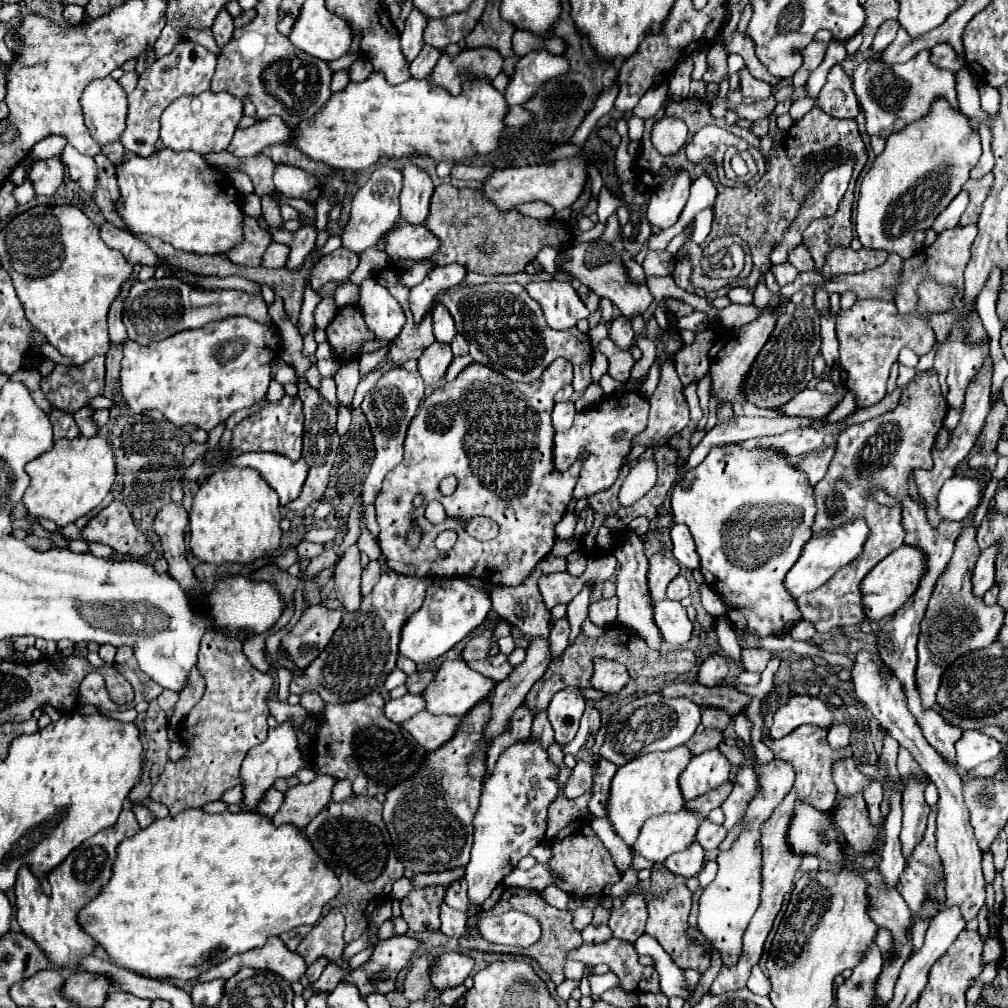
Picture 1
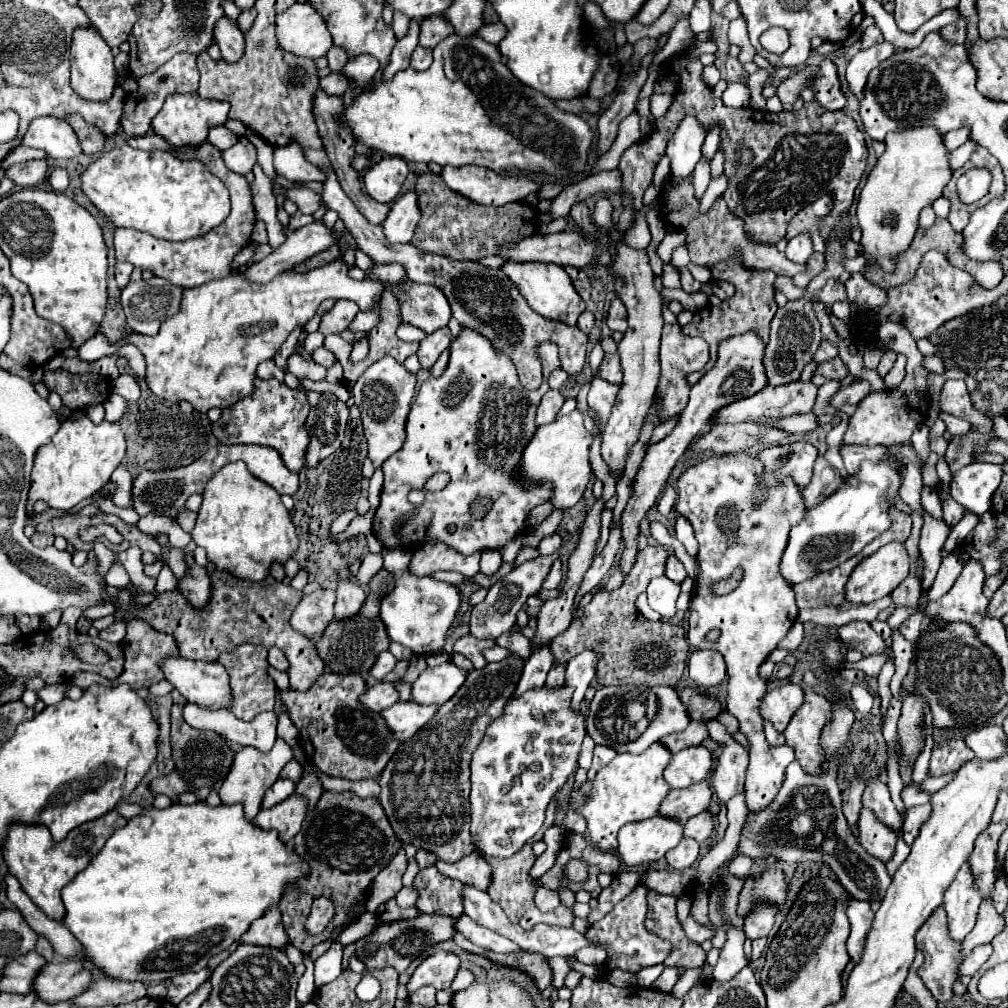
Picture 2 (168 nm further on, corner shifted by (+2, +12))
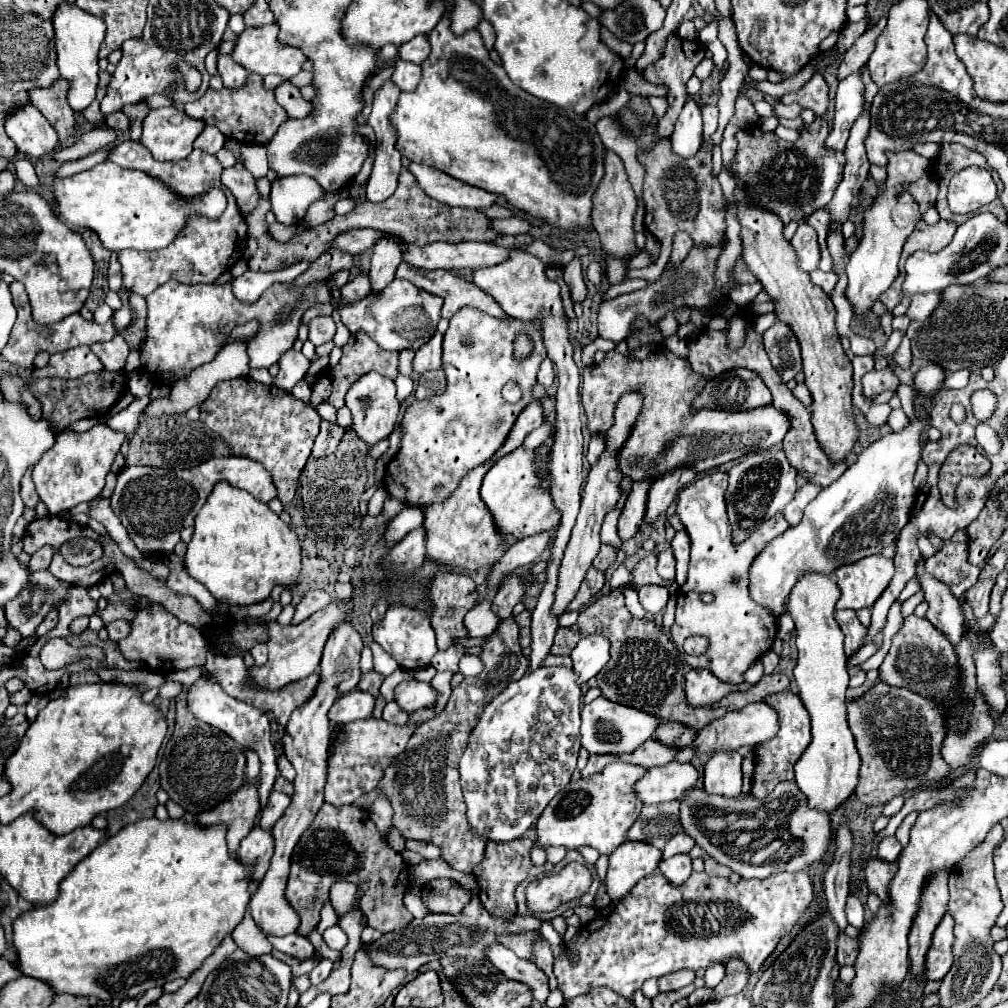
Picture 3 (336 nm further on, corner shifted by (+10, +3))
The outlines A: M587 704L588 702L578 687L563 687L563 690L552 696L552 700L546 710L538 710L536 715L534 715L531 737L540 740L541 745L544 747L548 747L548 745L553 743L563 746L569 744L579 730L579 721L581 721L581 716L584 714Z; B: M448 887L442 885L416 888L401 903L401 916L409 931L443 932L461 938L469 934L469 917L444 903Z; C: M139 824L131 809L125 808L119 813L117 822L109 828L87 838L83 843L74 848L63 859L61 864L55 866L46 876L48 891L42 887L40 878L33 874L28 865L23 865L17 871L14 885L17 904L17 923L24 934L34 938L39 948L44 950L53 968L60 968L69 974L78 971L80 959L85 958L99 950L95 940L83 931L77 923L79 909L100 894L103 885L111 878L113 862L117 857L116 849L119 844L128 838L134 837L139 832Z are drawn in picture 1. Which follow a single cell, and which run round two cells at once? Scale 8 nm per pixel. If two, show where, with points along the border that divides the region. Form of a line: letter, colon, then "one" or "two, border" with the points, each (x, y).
A: two, border (547, 709), (548, 721), (556, 742)
B: two, border (443, 902), (439, 906), (440, 930)
C: one

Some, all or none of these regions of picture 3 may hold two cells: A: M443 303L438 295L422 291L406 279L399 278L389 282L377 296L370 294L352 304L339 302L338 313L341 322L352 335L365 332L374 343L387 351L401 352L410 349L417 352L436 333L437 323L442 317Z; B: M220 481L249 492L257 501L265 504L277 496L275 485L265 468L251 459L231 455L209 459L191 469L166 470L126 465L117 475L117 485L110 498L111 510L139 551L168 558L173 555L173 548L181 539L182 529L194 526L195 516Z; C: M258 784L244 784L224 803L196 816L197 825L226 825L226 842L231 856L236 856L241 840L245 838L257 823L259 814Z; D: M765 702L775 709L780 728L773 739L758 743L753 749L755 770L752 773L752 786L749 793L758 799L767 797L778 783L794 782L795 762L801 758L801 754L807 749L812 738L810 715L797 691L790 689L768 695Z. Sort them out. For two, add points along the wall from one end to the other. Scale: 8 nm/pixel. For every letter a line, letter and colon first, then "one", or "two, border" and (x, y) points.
A: one
B: one
C: one
D: one

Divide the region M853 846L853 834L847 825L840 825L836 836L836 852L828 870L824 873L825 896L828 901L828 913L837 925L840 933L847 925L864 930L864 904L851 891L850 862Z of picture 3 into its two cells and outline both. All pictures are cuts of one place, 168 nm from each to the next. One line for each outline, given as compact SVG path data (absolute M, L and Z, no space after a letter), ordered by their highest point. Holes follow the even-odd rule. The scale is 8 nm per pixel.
M840 825L836 836L836 852L828 870L824 873L825 896L828 901L828 913L837 925L840 933L850 925L845 914L846 899L851 891L850 862L853 846L853 834L847 825Z
M855 892L849 894L846 899L846 911L848 922L850 925L855 926L859 930L864 930L864 904L858 899Z

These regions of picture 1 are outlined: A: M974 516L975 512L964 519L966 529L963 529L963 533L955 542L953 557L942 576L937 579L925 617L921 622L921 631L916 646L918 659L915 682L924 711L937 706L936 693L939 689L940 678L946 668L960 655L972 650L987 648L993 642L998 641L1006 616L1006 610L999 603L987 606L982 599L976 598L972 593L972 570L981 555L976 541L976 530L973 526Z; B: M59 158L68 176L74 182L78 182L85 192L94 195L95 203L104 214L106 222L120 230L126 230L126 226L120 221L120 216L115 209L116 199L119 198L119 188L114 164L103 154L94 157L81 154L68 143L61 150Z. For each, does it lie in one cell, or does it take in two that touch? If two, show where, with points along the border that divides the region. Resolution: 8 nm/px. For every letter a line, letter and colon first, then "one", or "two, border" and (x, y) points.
A: one
B: two, border (94, 157), (96, 174), (93, 193)

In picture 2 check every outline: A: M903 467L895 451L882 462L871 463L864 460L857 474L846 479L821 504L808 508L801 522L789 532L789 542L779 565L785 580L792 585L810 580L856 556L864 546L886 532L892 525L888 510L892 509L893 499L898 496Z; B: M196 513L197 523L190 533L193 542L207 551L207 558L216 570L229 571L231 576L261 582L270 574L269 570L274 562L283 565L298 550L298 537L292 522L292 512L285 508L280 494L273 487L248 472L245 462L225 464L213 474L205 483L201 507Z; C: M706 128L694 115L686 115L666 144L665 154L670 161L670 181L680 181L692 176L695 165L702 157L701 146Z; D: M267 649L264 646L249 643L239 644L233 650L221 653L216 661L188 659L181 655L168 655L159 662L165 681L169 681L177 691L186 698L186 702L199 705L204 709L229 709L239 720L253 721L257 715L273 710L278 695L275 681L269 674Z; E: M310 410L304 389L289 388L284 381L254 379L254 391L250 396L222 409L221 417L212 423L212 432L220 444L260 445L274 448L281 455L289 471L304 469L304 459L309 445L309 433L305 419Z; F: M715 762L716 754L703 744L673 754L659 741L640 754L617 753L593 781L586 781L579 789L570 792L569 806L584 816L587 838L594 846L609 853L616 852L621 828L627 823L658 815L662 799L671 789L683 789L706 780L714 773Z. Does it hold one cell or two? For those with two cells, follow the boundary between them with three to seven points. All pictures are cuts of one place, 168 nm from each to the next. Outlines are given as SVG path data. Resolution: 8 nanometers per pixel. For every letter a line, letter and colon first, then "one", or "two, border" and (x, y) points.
A: one
B: one
C: one
D: two, border (216, 662), (221, 664), (229, 679), (230, 693), (227, 707)
E: one
F: two, border (673, 754), (663, 770), (664, 780), (672, 788)

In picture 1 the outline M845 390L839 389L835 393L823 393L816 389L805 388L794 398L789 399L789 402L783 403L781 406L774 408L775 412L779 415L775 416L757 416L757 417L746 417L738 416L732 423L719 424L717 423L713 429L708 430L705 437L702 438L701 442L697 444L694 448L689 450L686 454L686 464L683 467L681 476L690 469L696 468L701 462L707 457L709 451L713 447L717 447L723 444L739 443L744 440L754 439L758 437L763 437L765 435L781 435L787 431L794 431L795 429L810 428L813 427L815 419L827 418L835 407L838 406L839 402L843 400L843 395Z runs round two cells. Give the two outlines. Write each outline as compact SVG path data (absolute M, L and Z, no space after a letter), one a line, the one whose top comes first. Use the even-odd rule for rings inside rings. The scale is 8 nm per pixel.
M805 388L794 398L789 399L789 402L775 407L774 410L779 415L825 420L827 415L843 400L844 393L843 389L839 389L833 394L824 394L816 389Z
M786 415L746 417L738 416L732 423L717 423L708 430L705 437L686 454L686 464L681 476L690 469L696 468L707 457L713 447L723 444L739 443L744 440L763 437L765 435L781 435L795 429L813 427L815 419L811 417L795 417Z

